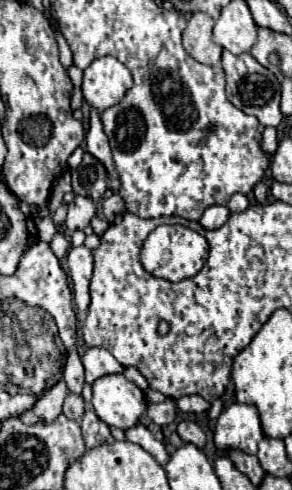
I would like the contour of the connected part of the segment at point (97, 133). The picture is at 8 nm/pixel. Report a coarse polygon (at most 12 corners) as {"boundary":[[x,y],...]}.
{"boundary":[[91,109],[87,151],[99,159],[113,179],[115,165],[99,111]]}

